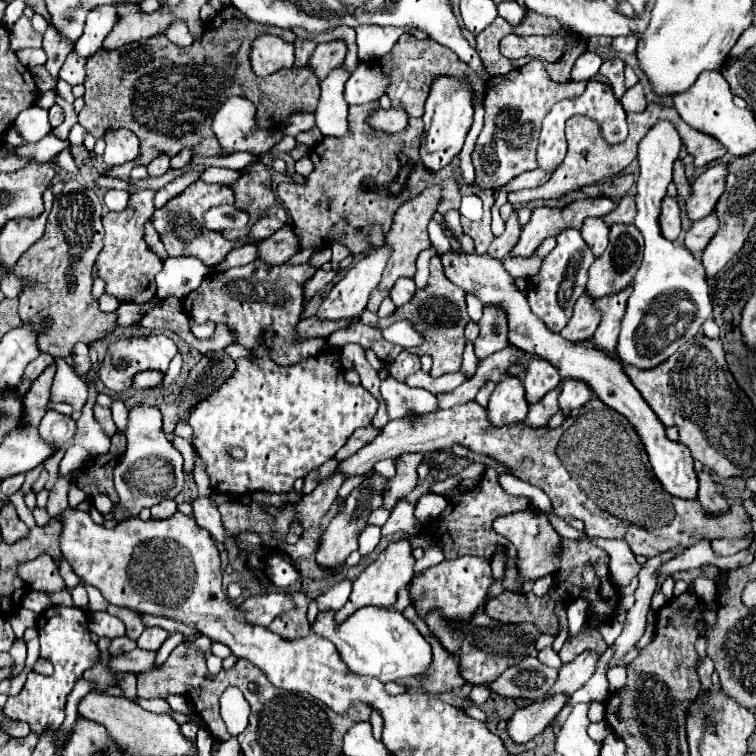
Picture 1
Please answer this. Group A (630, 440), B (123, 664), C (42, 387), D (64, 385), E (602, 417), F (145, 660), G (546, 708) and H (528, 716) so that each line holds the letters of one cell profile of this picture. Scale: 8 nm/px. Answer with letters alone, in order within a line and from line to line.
A E
B F
C
D
G H

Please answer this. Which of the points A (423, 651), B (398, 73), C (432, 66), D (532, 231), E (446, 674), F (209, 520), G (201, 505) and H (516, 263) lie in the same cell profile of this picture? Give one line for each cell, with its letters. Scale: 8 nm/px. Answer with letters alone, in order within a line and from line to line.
A
B C
D
E
F G
H

